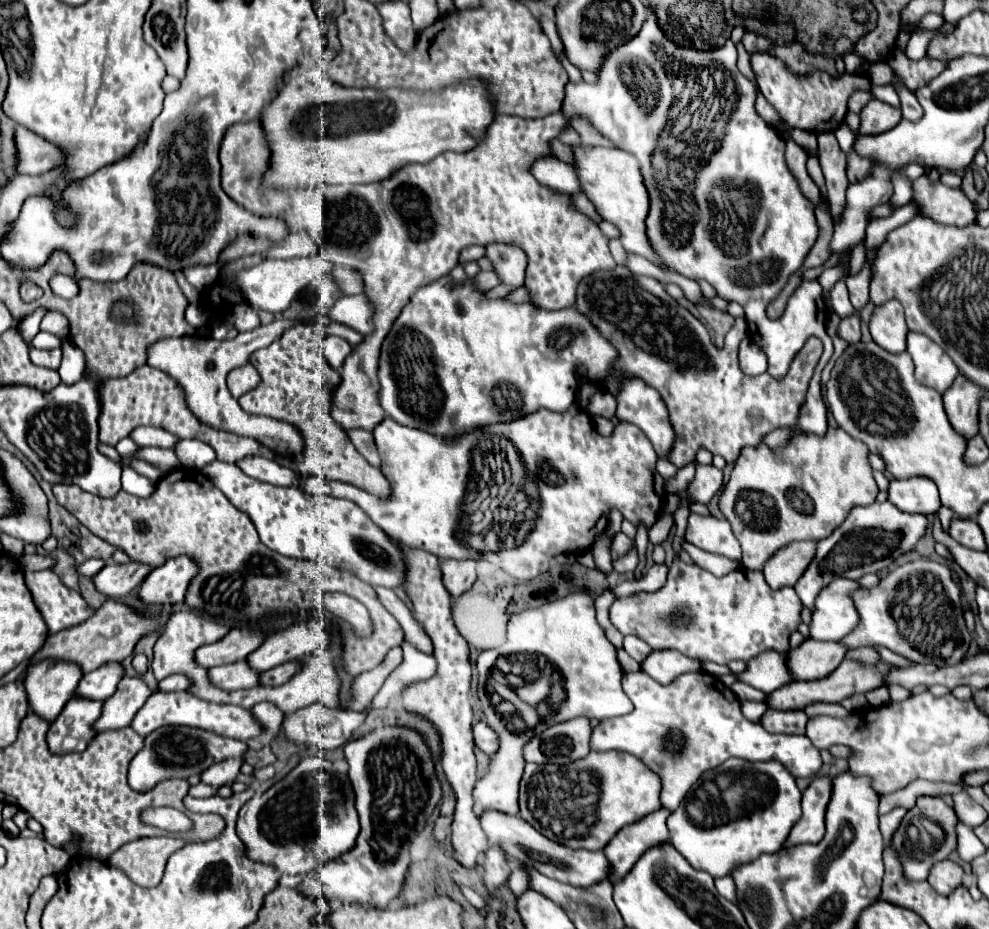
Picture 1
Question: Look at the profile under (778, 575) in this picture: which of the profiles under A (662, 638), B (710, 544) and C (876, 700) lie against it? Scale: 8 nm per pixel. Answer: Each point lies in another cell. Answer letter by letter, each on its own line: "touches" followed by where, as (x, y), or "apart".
A: touches (771, 587)
B: apart
C: apart

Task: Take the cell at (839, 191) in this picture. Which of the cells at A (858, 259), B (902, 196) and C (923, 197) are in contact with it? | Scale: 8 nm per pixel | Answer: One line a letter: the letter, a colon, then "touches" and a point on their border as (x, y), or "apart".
A: apart
B: apart
C: apart

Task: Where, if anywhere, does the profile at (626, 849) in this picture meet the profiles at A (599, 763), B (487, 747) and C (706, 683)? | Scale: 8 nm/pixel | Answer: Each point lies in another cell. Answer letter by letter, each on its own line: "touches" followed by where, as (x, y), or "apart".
A: touches (629, 824)
B: apart
C: touches (666, 808)

